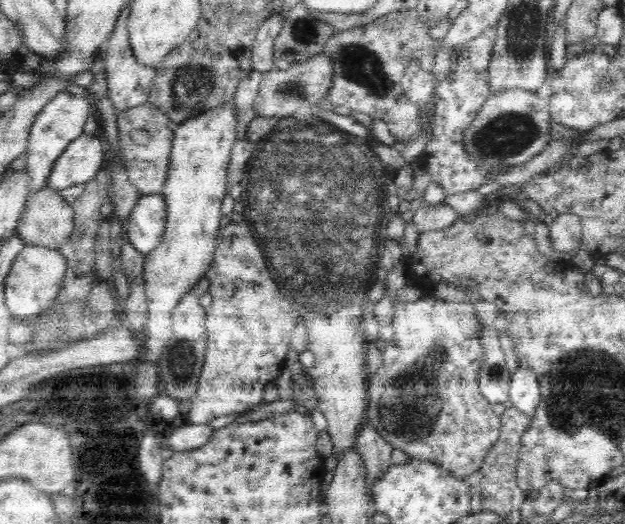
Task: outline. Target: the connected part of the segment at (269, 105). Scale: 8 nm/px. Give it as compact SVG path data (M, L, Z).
M315 55L307 62L293 65L290 69L272 69L263 74L257 97L251 105L253 113L260 118L291 117L299 108L310 108L314 104L324 105L326 91L332 82L332 59Z

